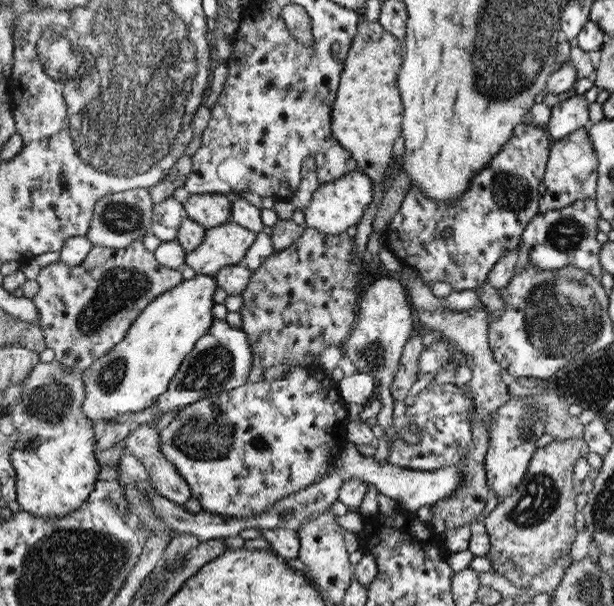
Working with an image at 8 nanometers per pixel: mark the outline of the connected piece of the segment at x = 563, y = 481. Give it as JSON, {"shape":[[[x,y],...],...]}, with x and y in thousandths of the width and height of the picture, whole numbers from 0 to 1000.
{"shape":[[[951,723],[904,726],[875,739],[860,779],[834,817],[813,825],[788,855],[800,896],[792,917],[809,949],[821,950],[844,970],[858,970],[866,957],[927,916],[936,894],[936,805],[933,769],[961,743]]]}

